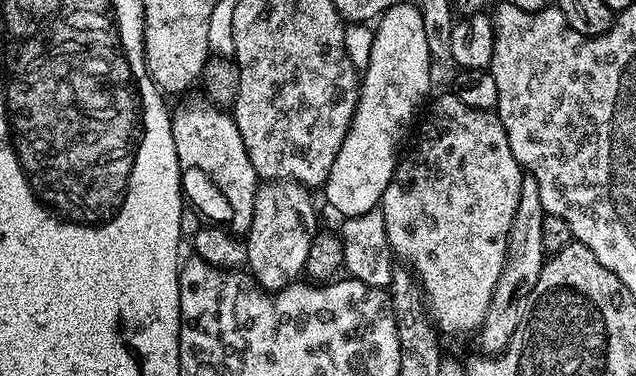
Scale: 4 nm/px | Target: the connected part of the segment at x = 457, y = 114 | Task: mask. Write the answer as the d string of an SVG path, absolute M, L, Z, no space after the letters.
M444 91L439 94L440 98L427 106L428 114L419 122L420 138L416 141L416 150L409 157L399 158L394 175L382 195L378 210L385 219L386 239L389 240L393 258L397 262L405 261L407 268L414 274L421 290L426 306L426 312L433 326L441 334L449 333L452 337L460 337L463 333L475 334L484 326L486 313L490 307L490 299L494 295L494 287L498 283L498 275L502 275L502 267L506 259L506 247L510 235L510 223L514 223L514 211L518 207L518 195L522 191L522 179L526 176L525 170L514 159L510 151L510 143L506 139L506 131L502 127L499 116L495 112L486 109L466 107L456 98L455 92Z

